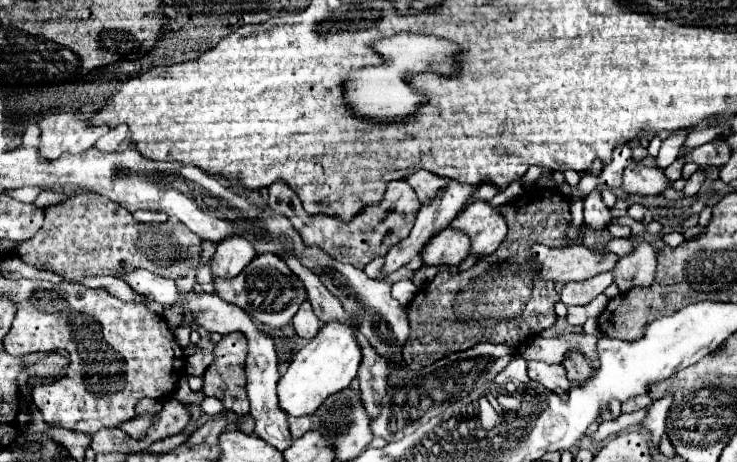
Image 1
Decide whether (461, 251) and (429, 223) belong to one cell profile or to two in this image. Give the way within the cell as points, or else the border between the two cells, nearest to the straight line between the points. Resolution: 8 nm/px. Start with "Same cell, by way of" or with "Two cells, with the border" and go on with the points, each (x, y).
Two cells, with the border (422, 253), (423, 248), (425, 248), (425, 246), (437, 234), (439, 234), (439, 232), (445, 231), (445, 228), (449, 228), (449, 226), (451, 225)

